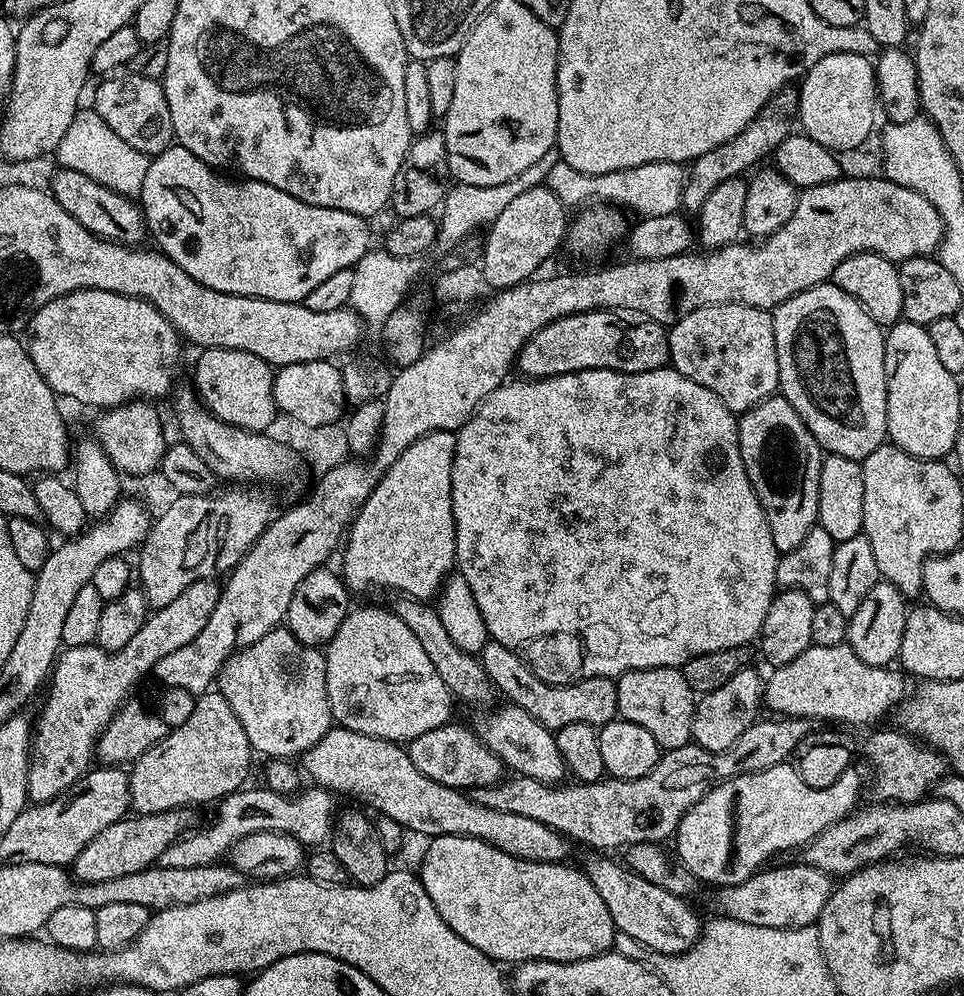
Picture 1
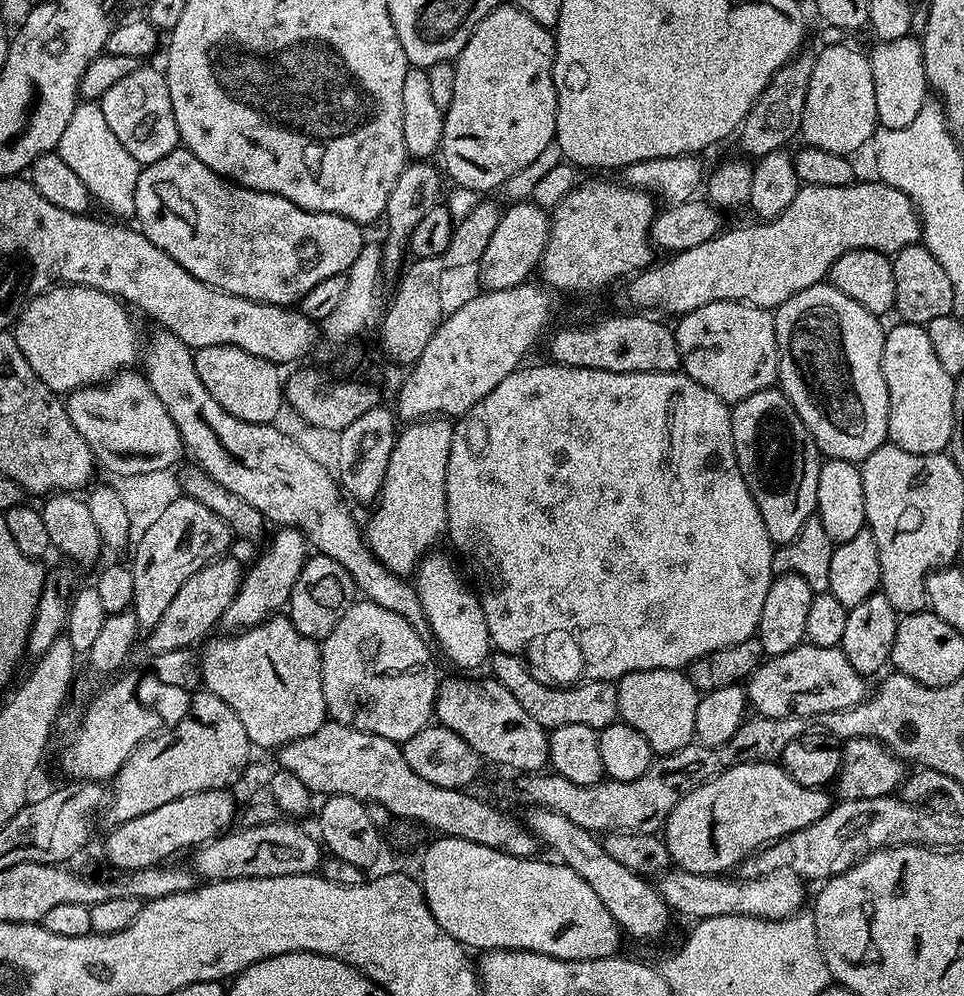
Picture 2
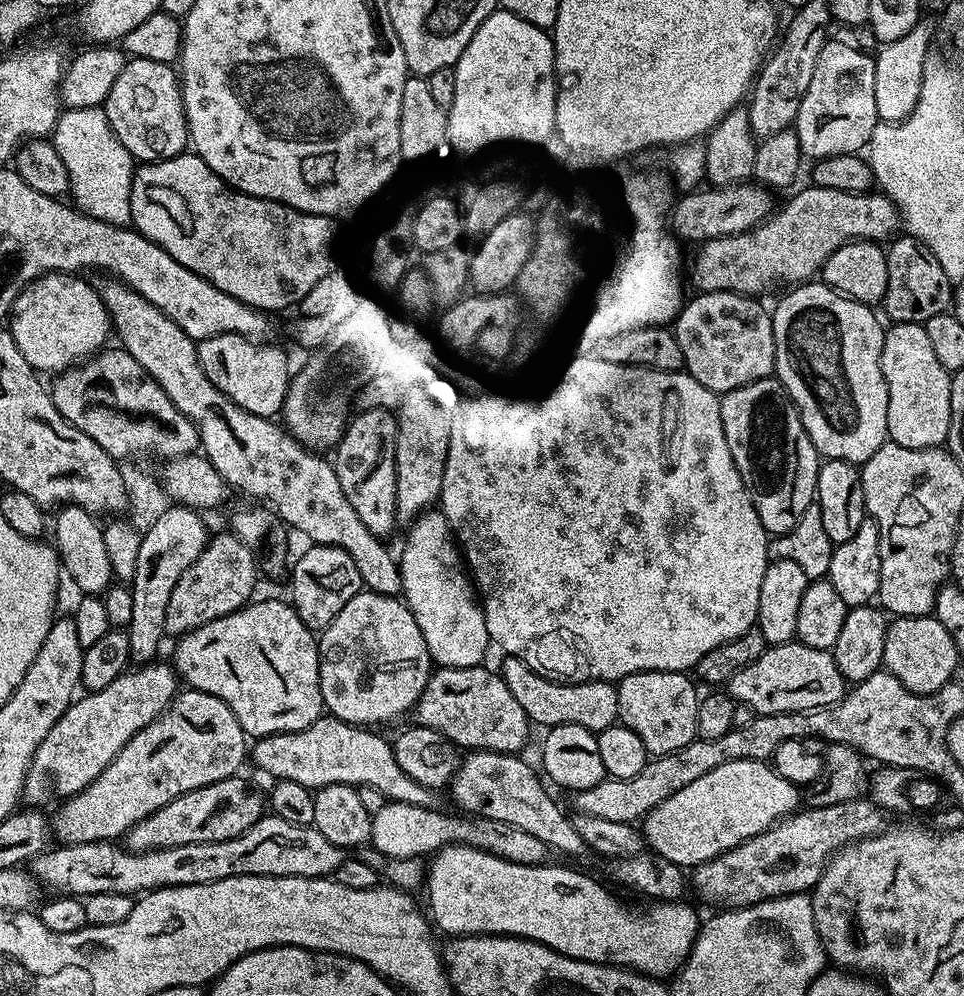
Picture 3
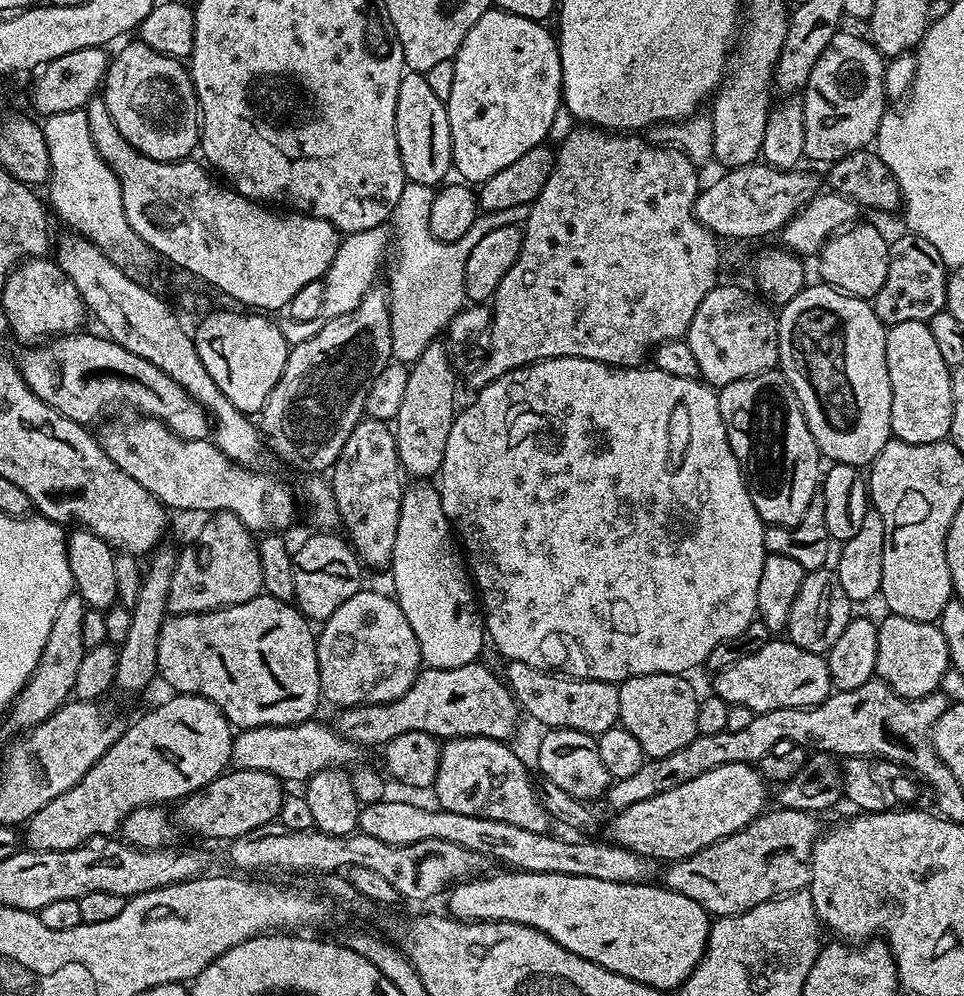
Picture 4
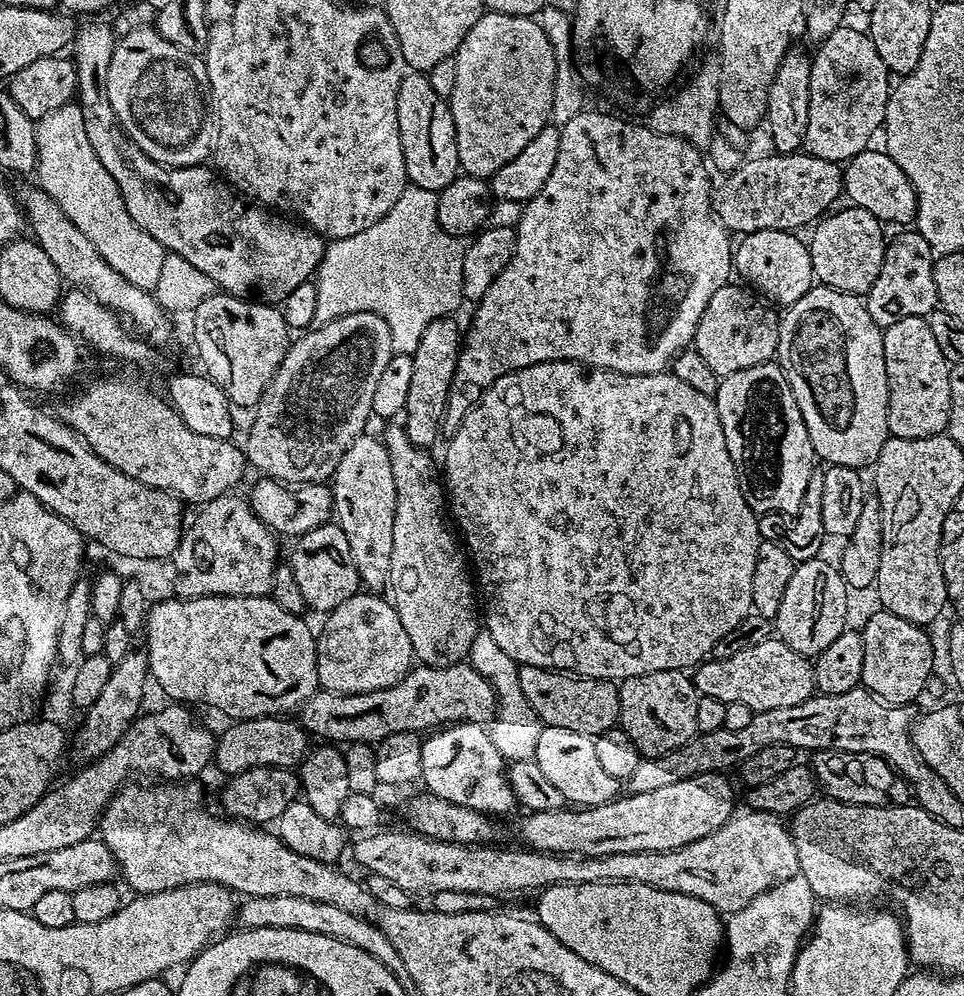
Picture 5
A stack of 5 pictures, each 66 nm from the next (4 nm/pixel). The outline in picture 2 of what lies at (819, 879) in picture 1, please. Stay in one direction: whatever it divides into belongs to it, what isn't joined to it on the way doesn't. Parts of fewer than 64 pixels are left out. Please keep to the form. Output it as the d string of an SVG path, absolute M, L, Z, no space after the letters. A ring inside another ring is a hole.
M672 866L657 879L660 881L655 881L654 887L658 889L675 915L677 912L680 916L689 916L689 921L692 922L719 916L753 916L781 920L805 907L805 881L795 876L790 870L762 876L759 880L728 879L732 878L725 878L723 875L703 876Z

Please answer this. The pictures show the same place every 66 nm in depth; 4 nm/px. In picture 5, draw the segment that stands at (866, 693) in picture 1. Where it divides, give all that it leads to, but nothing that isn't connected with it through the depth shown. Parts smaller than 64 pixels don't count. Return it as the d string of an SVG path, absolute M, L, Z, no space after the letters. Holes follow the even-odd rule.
M773 638L749 646L730 658L709 658L696 665L694 683L701 696L718 698L718 702L735 706L741 704L755 714L762 710L779 710L782 706L798 706L816 692L813 661L807 656L790 650L786 642Z

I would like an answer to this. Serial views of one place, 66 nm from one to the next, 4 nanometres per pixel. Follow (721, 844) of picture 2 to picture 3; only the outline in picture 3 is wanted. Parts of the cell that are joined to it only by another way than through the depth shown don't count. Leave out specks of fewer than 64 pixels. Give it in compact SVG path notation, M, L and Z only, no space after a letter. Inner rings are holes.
M731 760L722 766L714 766L710 774L702 774L702 778L690 782L690 786L682 786L678 794L670 794L666 802L650 810L642 820L642 835L645 845L655 855L674 862L682 869L691 870L762 834L777 820L793 815L801 807L800 800L802 804L801 789L786 782L786 778L782 778L782 774L778 774L771 763L762 760Z

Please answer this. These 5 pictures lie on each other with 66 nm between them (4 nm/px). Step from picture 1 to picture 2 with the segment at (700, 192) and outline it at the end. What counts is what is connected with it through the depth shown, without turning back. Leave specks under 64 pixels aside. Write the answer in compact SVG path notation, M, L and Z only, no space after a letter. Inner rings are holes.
M798 54L786 66L782 66L770 78L766 90L758 94L754 106L746 114L738 129L740 148L745 157L759 158L787 149L792 139L801 135L800 123L806 110L806 94L810 90L810 74L814 70L815 55Z

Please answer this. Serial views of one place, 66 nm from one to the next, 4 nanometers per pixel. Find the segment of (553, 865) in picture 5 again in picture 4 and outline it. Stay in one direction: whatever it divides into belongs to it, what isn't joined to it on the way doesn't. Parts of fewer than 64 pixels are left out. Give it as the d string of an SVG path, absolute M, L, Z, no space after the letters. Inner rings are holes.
M779 806L773 809L773 812L761 812L745 828L698 850L698 854L671 861L665 867L668 869L664 872L664 880L662 879L663 887L678 894L686 894L686 898L698 902L698 906L705 908L713 917L737 916L776 896L807 889L812 878L812 848L816 845L816 838L821 835L822 828L816 825L817 817L811 812ZM279 822L250 830L250 834L242 834L227 848L236 868L285 868L288 872L336 874L352 864L363 866L382 874L382 878L394 886L397 897L404 899L405 896L408 900L428 900L440 891L443 893L449 885L455 886L481 875L486 865L482 854L466 850L466 846L458 846L454 842L442 842L440 838L394 846L378 838L370 838L370 834L359 830L350 836L328 836L319 830L292 831Z

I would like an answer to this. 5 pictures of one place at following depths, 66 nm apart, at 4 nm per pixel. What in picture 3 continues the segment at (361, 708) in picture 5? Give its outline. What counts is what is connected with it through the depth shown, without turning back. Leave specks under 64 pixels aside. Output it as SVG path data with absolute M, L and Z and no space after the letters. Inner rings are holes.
M488 666L475 668L441 668L431 673L421 697L414 707L415 723L421 728L429 728L442 734L457 749L476 751L523 753L524 743L528 740L530 721L526 710L518 706L514 694L506 690L506 682L500 677L499 671L488 669Z

